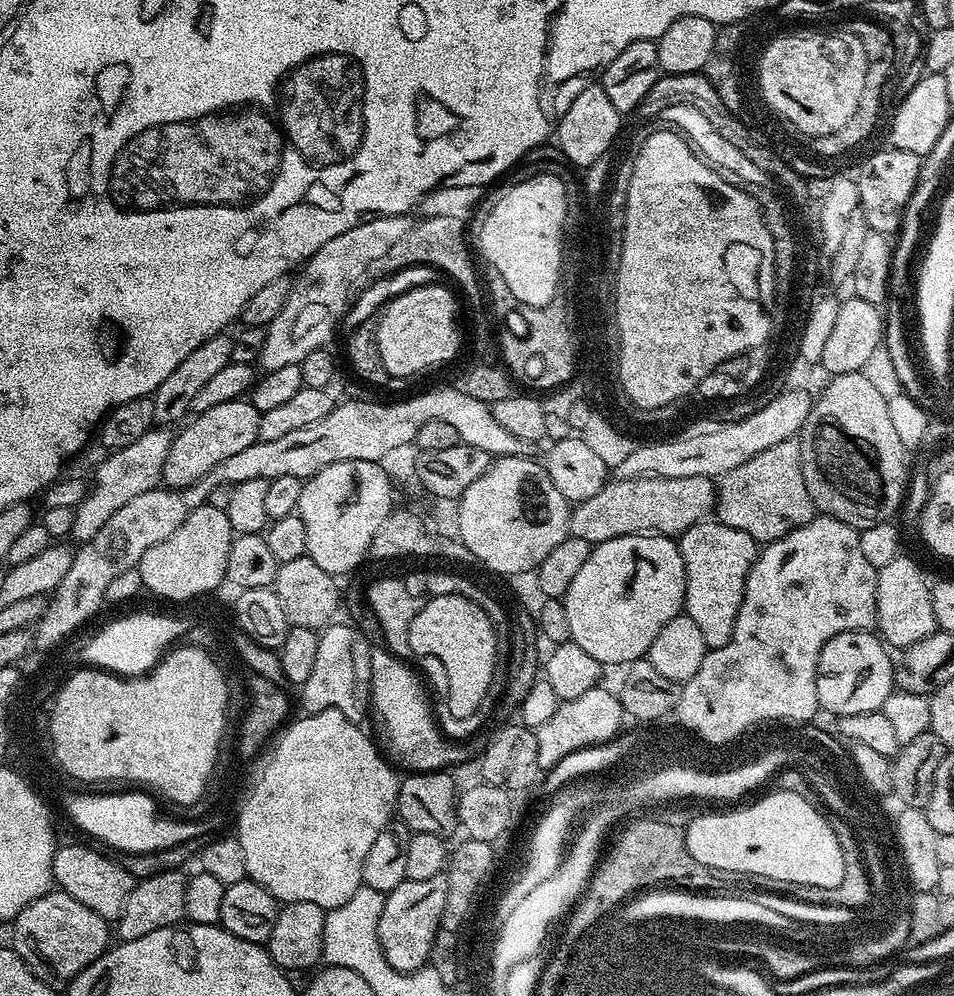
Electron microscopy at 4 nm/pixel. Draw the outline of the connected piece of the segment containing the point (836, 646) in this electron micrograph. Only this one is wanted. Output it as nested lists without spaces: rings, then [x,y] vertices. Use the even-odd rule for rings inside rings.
[[[875,631],[843,632],[826,646],[822,646],[822,654],[818,654],[818,666],[816,667],[816,679],[814,687],[818,690],[818,702],[821,709],[829,712],[832,718],[839,718],[846,714],[866,714],[867,712],[879,712],[884,707],[886,698],[894,690],[894,660],[888,657],[889,649],[883,639]]]

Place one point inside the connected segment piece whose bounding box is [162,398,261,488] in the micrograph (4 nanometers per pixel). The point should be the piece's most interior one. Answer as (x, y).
(226, 429)

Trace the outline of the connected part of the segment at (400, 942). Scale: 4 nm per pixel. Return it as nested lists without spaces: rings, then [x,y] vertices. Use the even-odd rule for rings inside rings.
[[[443,875],[425,880],[404,880],[384,897],[378,938],[386,962],[399,972],[413,972],[425,967],[432,955],[432,943],[441,931],[446,910],[448,883]]]

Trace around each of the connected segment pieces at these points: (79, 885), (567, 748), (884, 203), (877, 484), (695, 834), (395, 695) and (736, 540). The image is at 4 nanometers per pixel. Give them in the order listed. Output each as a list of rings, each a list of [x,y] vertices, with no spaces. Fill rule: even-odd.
[[[61,843],[52,859],[52,878],[59,891],[70,894],[70,898],[78,898],[82,906],[90,906],[90,910],[94,910],[94,914],[103,920],[116,922],[123,914],[127,899],[138,881],[126,871],[119,859],[111,860],[107,851],[96,848],[87,848],[84,844]]]
[[[597,686],[586,690],[586,694],[581,694],[578,698],[562,700],[553,716],[534,730],[538,742],[538,766],[541,770],[559,769],[566,754],[592,748],[599,740],[612,738],[612,732],[617,732],[621,720],[624,719],[624,707],[620,704],[619,695],[613,689],[611,692],[604,687]]]
[[[885,146],[881,152],[868,156],[860,168],[860,211],[865,216],[869,229],[881,232],[886,237],[899,233],[904,211],[908,209],[910,198],[920,180],[921,157],[910,154],[910,150],[898,150]]]
[[[863,371],[831,377],[824,393],[813,399],[812,409],[804,427],[798,433],[802,450],[802,478],[806,478],[806,490],[816,504],[817,513],[846,522],[854,529],[869,528],[893,519],[892,515],[902,508],[906,496],[904,487],[908,484],[908,456],[910,449],[898,438],[890,419],[888,396],[880,393],[880,388],[864,376]]]
[[[772,792],[737,812],[694,817],[684,828],[684,841],[702,866],[829,888],[838,886],[843,878],[842,846],[829,821],[806,797],[796,792]]]
[[[381,650],[368,660],[368,680],[372,683],[372,704],[380,715],[380,724],[388,735],[388,744],[396,755],[395,763],[401,769],[413,772],[443,772],[456,770],[459,764],[467,760],[475,761],[486,750],[489,733],[476,732],[472,740],[459,744],[456,740],[444,736],[436,725],[436,716],[428,705],[428,696],[424,693],[424,684],[416,677],[416,672],[407,659],[400,659],[394,653]]]
[[[705,518],[681,532],[678,543],[686,570],[683,611],[694,618],[708,649],[726,646],[734,634],[746,578],[758,555],[758,541],[743,530],[734,530],[734,526],[726,526],[715,518]]]

